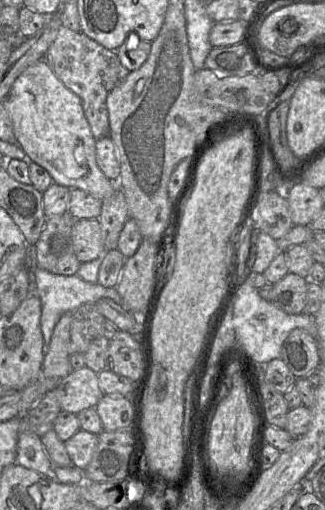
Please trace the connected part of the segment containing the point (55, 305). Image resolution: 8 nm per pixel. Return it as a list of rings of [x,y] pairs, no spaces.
[[[102,256],[90,262],[81,264],[77,273],[71,276],[54,274],[40,267],[34,270],[36,294],[41,300],[42,307],[40,325],[44,338],[44,354],[46,354],[49,350],[54,328],[63,314],[67,312],[74,312],[80,306],[87,303],[96,304],[103,298],[109,298],[115,303],[122,305],[122,300],[116,287],[105,287],[97,283],[101,264]]]

